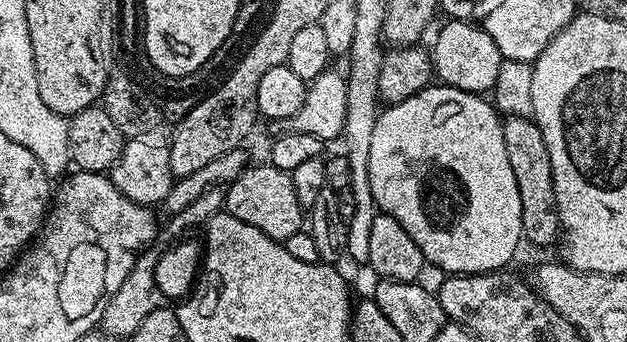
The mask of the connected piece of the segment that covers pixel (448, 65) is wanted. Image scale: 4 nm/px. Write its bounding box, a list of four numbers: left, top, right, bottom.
[431,18,503,94]

